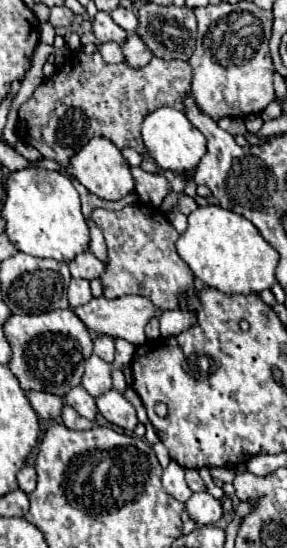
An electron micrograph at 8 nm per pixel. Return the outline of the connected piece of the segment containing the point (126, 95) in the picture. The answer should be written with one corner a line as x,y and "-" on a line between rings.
75,51
71,53
69,61
61,69
57,69
53,77
45,79
35,89
31,99
19,107
17,133
21,141
33,145
43,155
43,159
53,159
61,165
67,165
67,161
93,137
107,137
117,147
133,147
139,153
143,153
143,141
141,141
143,117
163,105
183,111
181,97
189,93
189,83
191,83
191,67
187,61
177,61
177,59
163,61
159,57
153,57
143,69
131,69
127,61
115,65
105,63
99,51
91,55

